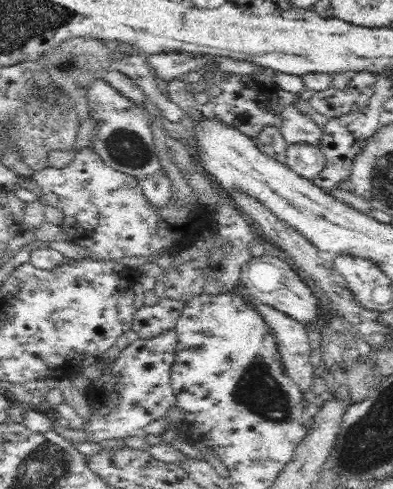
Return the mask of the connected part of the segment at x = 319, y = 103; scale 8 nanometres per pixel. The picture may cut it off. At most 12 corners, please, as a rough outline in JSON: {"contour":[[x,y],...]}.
{"contour":[[360,71],[343,90],[303,87],[298,95],[319,114],[339,117],[365,109],[376,74]]}

